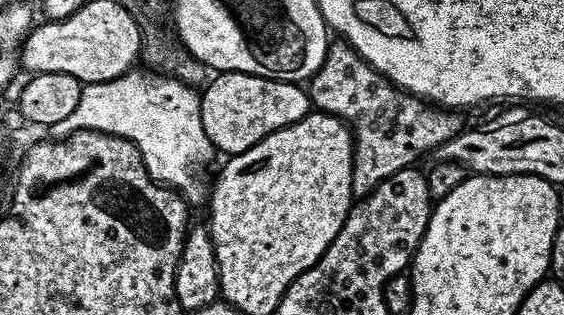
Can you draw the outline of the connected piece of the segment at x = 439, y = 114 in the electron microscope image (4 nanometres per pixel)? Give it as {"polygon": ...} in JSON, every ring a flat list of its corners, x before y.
{"polygon":[[336,40,328,47,328,55,322,60,322,68,307,83,306,89,311,105,321,114,333,114,347,122,352,131,354,149,352,151,352,192,357,199,365,198,382,180,394,176,394,172,415,167,420,154,431,155,443,142,449,142,454,135,460,133,461,115,437,108,415,94,405,94,396,89,387,78,380,75,374,67,366,64,354,52,354,48,343,40]]}

